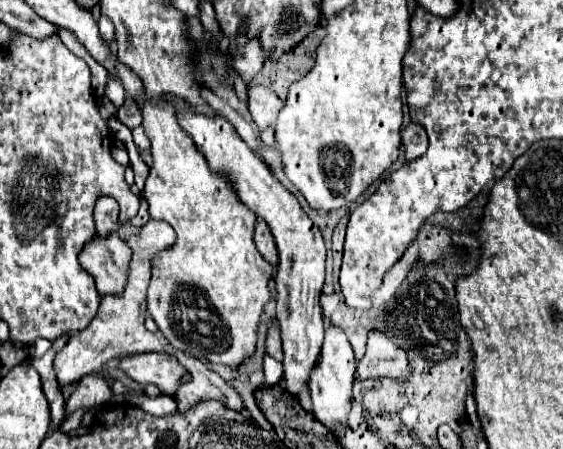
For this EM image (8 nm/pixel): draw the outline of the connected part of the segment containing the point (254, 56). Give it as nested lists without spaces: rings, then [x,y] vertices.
[[[253,37],[247,43],[245,51],[235,51],[235,47],[231,47],[231,55],[233,55],[233,67],[243,77],[245,83],[251,83],[253,77],[259,73],[259,69],[265,63],[265,55],[263,55],[259,37]]]

